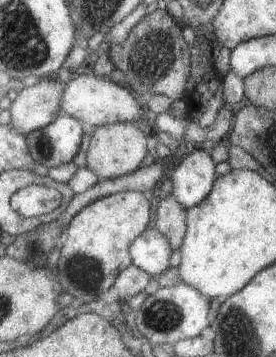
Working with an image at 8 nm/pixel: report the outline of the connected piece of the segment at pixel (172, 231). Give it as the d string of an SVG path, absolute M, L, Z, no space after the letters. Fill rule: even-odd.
M172 194L160 199L156 206L155 228L166 237L170 243L171 250L178 249L185 235L185 213L184 208Z

